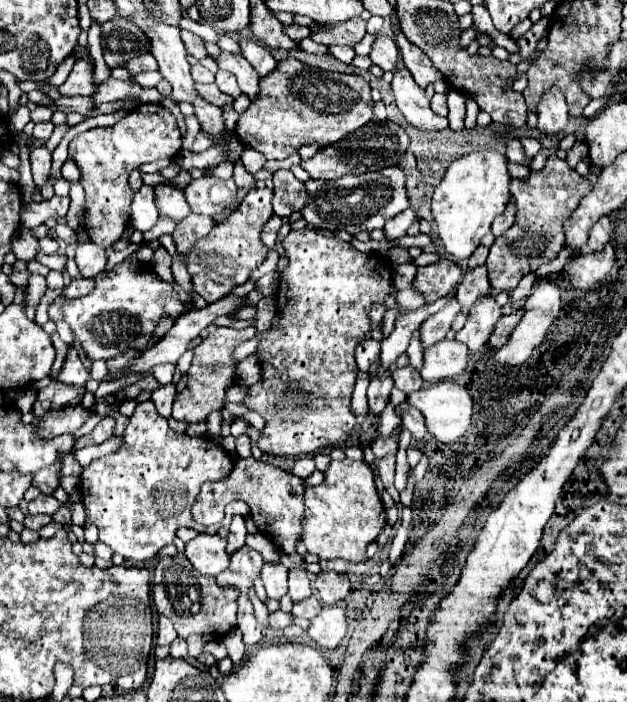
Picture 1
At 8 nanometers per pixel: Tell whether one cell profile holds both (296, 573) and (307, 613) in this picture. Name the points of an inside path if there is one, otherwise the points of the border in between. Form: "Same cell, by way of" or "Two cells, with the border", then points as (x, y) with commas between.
Two cells, with the border (294, 602), (310, 598), (315, 594)

